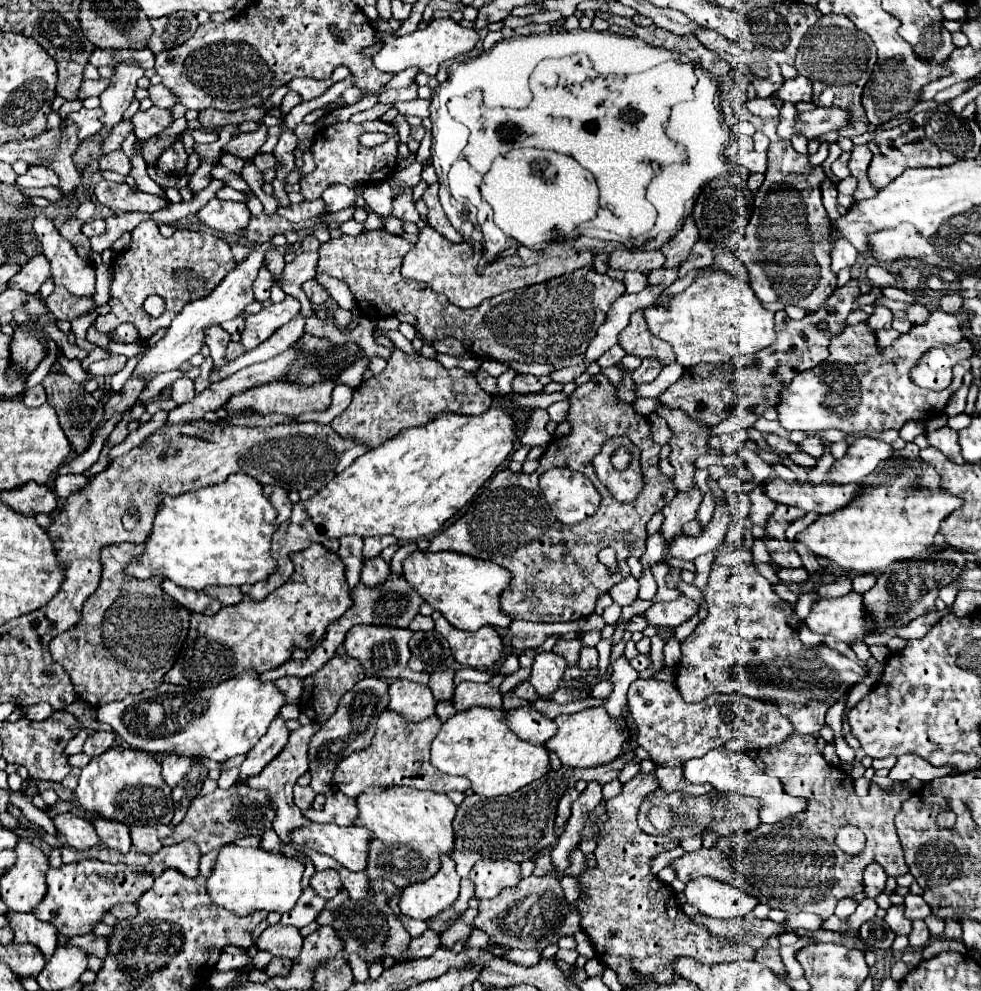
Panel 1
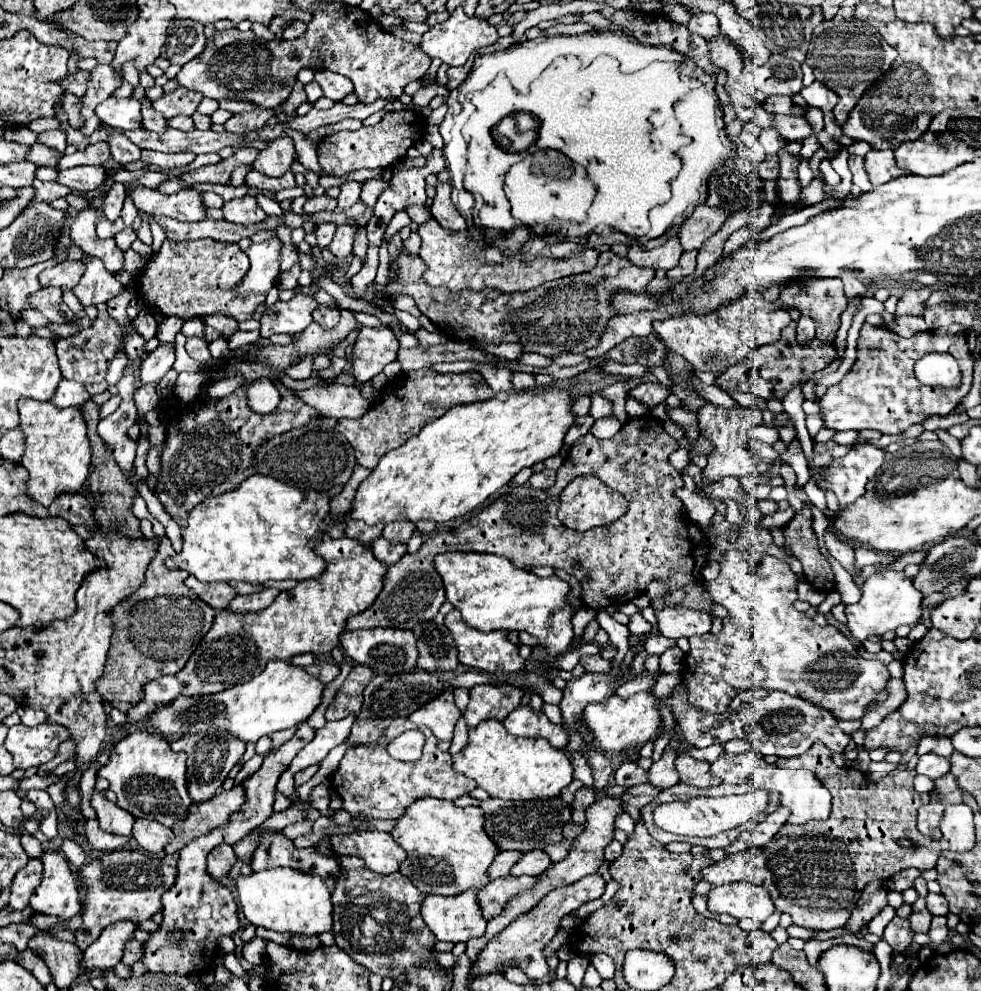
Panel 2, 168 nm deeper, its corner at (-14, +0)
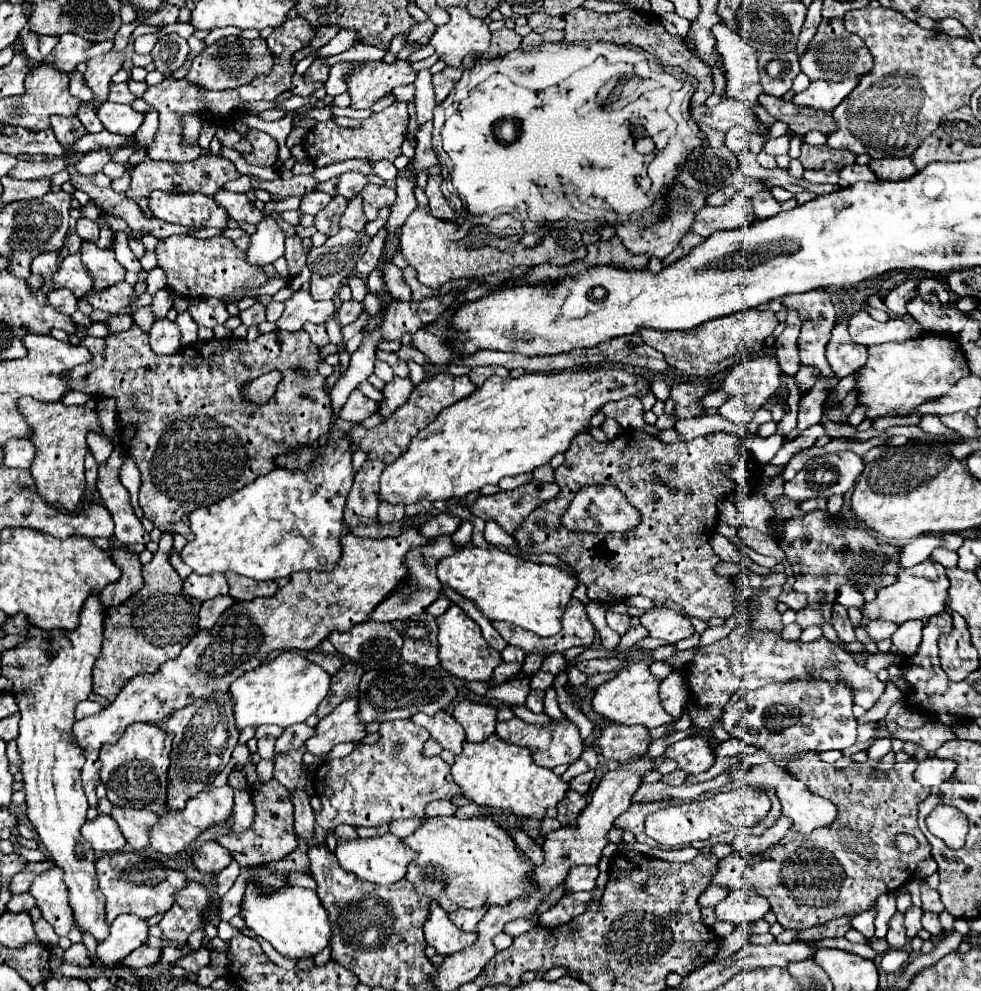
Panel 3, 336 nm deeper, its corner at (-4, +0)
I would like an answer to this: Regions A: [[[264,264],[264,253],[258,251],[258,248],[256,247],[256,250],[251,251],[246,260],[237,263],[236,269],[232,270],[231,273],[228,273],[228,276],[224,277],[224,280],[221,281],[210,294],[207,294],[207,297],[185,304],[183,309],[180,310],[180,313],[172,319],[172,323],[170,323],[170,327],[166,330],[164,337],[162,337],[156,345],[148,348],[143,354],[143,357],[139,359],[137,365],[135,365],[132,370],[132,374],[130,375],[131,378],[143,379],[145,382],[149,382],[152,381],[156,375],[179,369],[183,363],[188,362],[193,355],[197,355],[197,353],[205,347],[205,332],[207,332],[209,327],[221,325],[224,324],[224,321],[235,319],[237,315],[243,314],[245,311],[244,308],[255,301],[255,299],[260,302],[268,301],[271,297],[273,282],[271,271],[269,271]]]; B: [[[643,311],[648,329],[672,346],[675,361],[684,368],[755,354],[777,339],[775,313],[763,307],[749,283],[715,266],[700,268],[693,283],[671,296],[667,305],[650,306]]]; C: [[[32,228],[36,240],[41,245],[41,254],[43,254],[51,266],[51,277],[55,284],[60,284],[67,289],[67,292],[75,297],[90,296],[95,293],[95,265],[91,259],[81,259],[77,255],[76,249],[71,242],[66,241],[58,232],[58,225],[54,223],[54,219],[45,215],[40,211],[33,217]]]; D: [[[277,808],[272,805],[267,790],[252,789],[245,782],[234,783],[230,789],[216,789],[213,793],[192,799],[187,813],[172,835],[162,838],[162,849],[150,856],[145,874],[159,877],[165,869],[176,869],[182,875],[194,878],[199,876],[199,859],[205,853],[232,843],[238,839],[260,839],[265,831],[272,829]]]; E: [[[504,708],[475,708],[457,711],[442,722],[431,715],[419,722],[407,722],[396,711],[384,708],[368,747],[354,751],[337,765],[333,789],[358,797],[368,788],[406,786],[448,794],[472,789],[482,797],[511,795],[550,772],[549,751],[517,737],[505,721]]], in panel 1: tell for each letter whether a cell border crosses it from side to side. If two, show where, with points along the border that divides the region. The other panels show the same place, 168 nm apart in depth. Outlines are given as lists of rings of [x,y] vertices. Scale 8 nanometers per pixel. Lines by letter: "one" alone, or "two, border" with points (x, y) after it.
A: two, border (263, 264), (259, 268), (252, 284), (253, 296), (255, 298)
B: one
C: one
D: two, border (163, 846), (190, 840), (203, 853)
E: two, border (443, 722), (430, 741), (430, 761), (445, 774), (465, 777), (469, 781), (471, 788)

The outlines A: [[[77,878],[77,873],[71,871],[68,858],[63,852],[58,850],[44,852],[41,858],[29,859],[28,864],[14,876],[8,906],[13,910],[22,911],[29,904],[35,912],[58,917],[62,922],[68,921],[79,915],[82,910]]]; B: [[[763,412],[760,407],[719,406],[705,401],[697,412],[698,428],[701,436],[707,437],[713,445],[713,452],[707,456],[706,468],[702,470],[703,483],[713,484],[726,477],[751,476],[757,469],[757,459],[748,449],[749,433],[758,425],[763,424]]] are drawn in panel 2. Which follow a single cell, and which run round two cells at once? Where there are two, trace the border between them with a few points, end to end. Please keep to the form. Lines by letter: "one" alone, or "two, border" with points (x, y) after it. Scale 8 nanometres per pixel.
A: two, border (41, 858), (42, 877), (39, 885), (31, 893), (29, 903)
B: one

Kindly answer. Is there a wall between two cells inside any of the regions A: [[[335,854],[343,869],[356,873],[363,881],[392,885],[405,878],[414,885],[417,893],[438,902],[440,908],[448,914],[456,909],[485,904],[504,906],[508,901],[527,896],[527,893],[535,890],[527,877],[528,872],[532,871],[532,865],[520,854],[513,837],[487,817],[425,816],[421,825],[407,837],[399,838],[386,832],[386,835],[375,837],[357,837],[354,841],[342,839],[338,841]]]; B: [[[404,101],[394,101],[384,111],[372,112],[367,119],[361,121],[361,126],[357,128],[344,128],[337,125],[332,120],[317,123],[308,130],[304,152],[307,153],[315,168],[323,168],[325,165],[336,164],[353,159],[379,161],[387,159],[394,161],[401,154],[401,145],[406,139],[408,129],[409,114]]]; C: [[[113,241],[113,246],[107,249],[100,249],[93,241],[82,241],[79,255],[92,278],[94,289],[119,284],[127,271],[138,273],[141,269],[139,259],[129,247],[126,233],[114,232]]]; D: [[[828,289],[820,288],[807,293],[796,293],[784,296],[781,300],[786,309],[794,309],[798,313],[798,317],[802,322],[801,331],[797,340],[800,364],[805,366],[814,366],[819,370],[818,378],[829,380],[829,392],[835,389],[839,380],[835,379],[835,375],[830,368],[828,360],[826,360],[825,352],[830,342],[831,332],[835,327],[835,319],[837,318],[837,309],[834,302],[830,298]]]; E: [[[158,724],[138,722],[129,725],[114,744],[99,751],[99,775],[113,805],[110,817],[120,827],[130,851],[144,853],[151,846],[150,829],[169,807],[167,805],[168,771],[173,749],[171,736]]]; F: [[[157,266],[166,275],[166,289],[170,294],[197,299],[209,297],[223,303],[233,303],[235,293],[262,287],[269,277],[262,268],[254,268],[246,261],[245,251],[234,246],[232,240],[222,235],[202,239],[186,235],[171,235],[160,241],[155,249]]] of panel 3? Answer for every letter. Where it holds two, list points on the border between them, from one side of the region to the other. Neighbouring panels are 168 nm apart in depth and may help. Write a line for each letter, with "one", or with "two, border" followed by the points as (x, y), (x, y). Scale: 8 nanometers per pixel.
A: two, border (401, 838), (416, 854), (407, 864), (405, 877)
B: one
C: two, border (112, 246), (113, 256), (126, 271)
D: one
E: two, border (113, 807), (146, 808), (158, 815)
F: one

